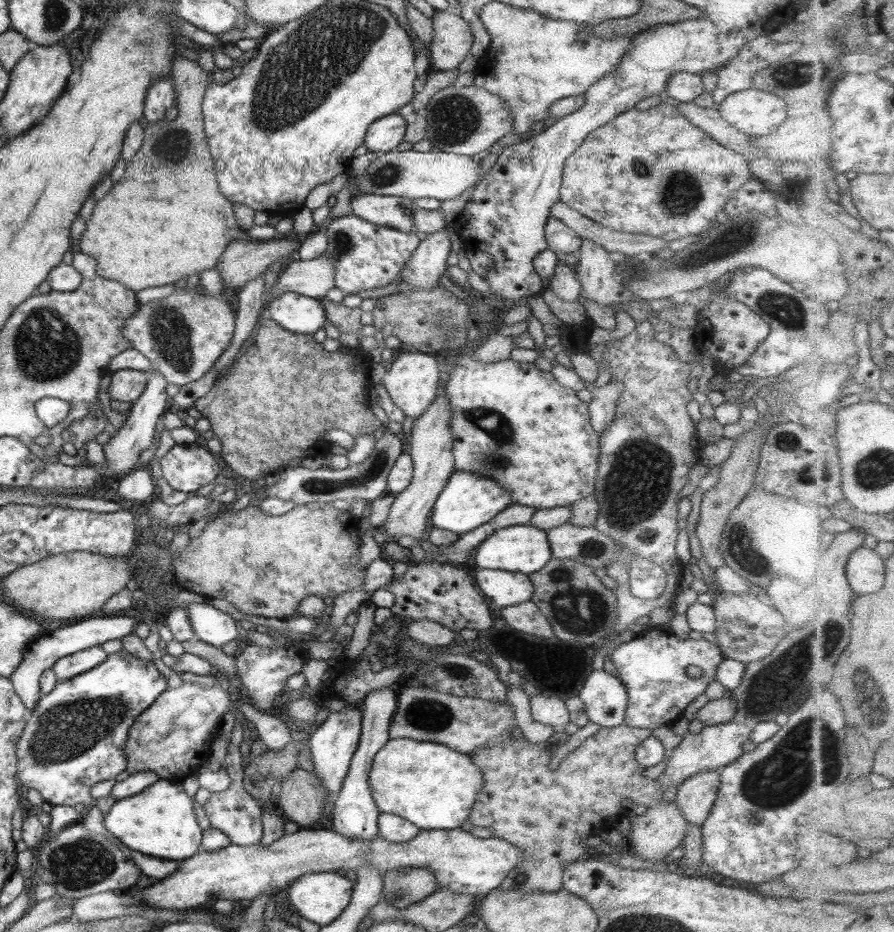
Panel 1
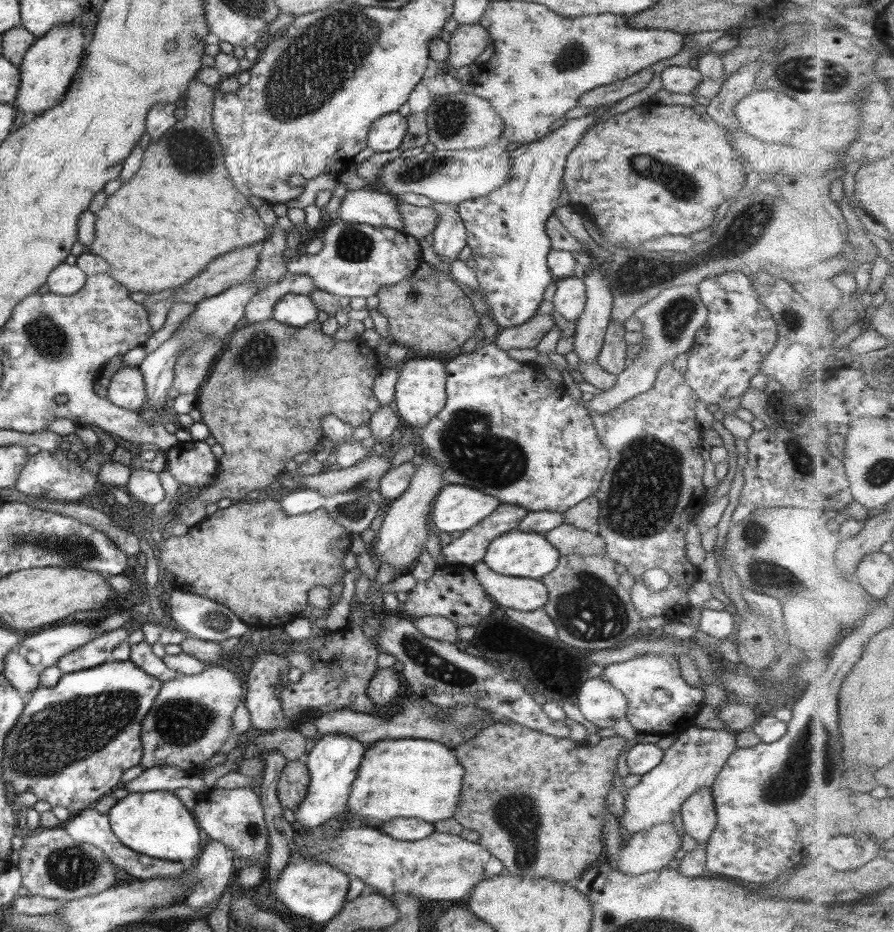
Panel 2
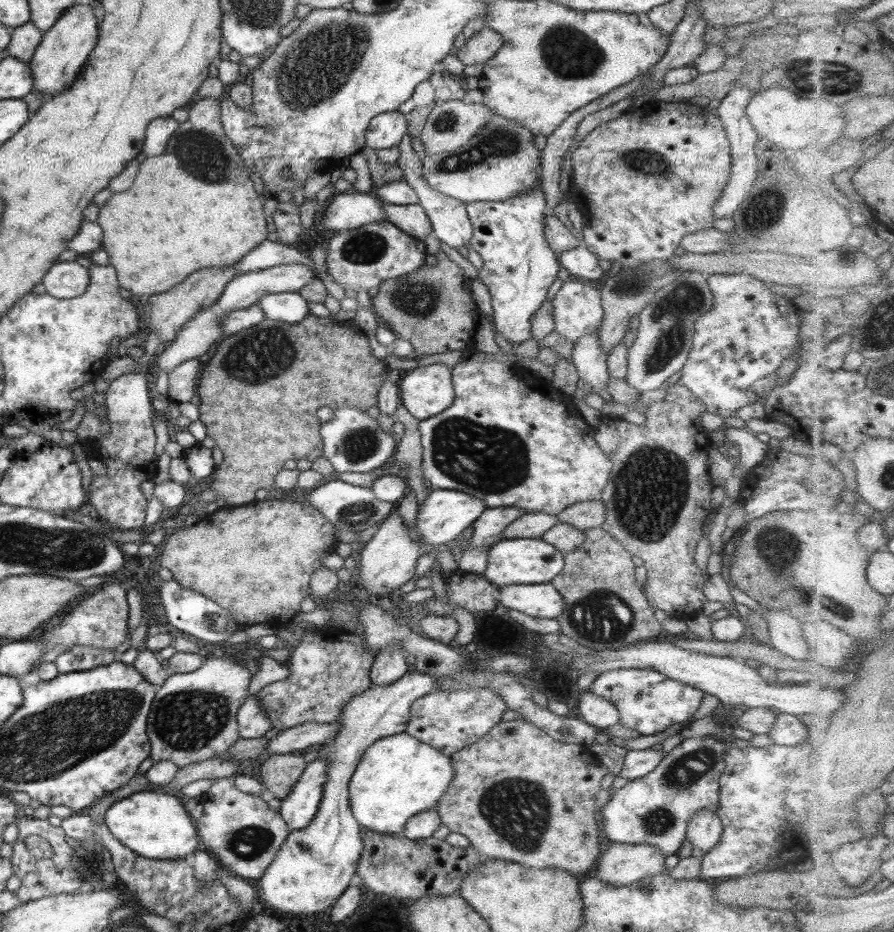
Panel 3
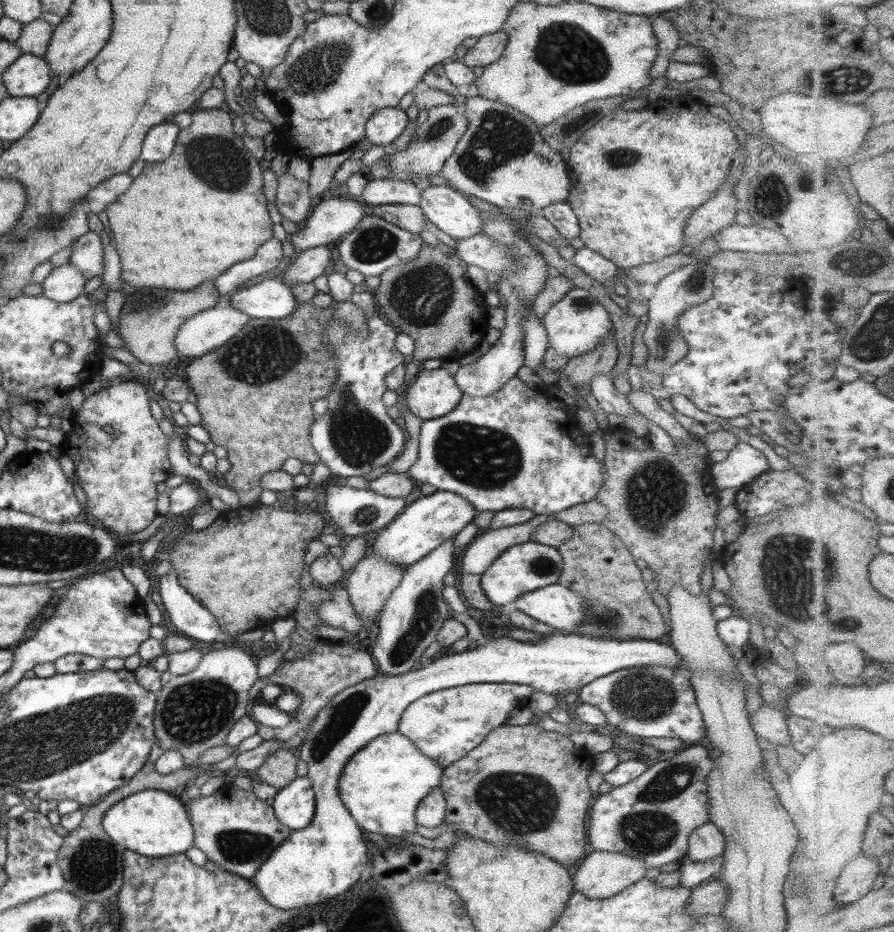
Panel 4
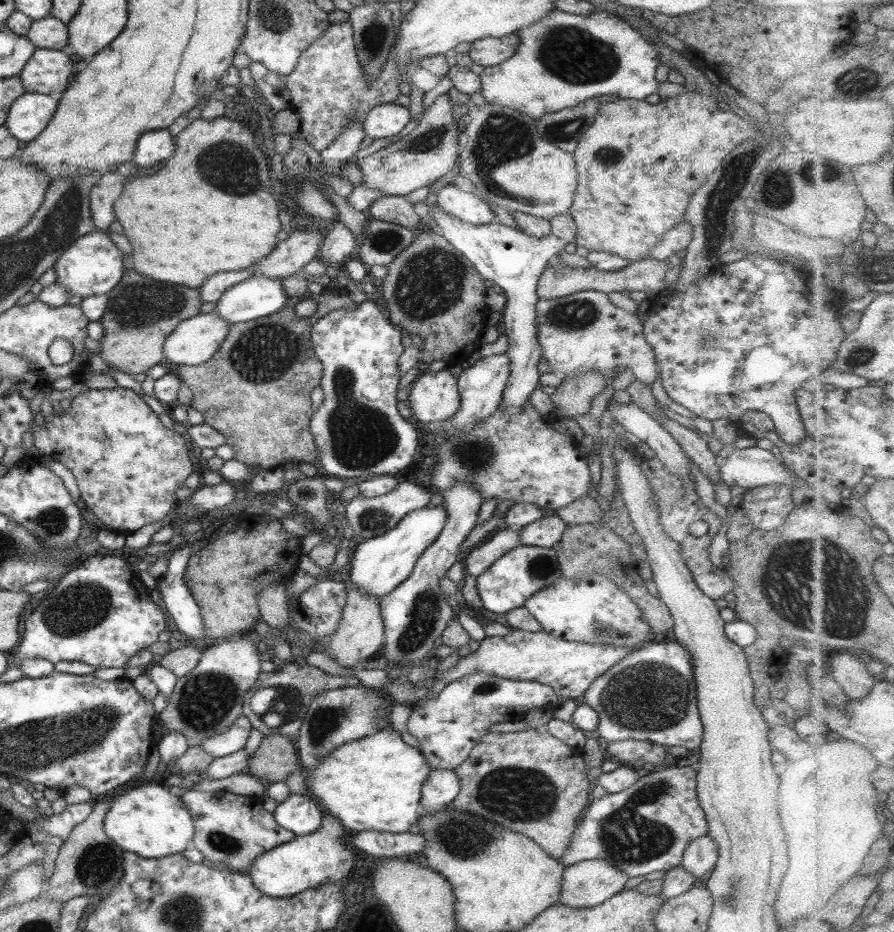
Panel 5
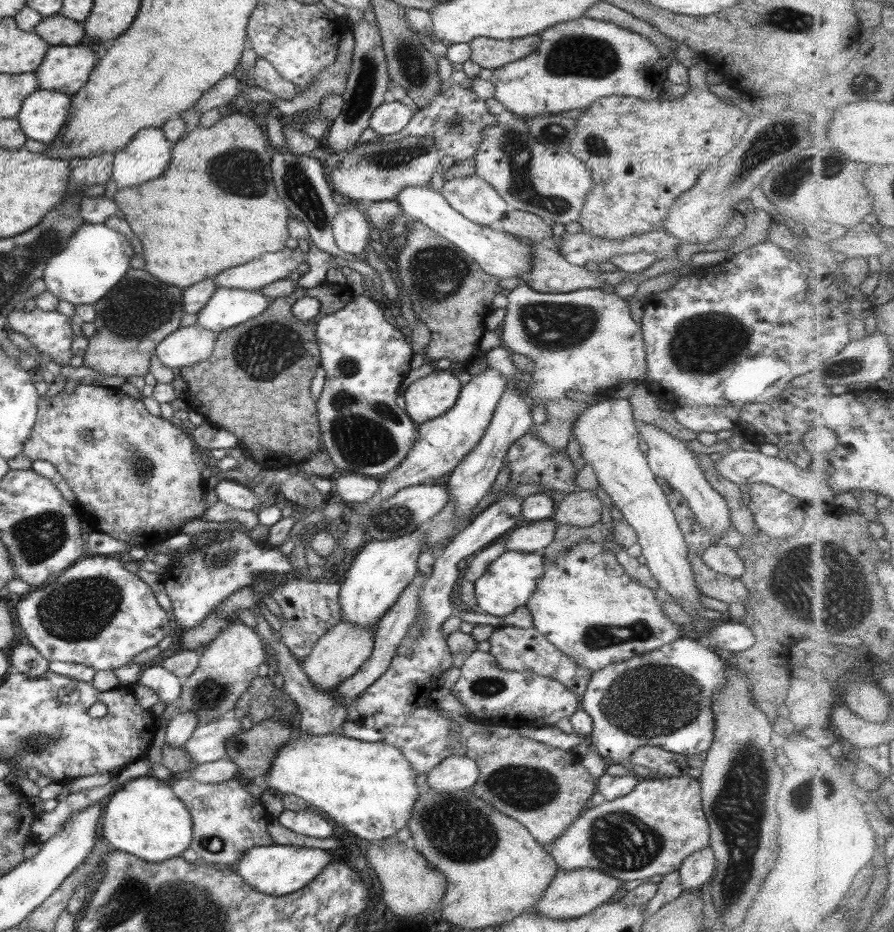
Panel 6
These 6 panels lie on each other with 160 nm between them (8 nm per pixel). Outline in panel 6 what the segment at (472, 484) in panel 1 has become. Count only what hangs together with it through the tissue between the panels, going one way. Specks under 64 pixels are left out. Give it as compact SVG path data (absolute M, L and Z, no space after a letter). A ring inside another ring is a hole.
M425 526L416 528L412 533L406 535L391 538L389 540L372 540L368 543L363 543L363 546L359 548L359 552L353 561L351 566L344 574L344 581L339 584L339 602L342 612L342 618L354 625L360 627L370 627L377 622L377 618L381 618L384 612L387 612L388 608L399 598L403 589L413 580L413 577L418 574L416 569L417 558L419 554L425 549L424 536Z

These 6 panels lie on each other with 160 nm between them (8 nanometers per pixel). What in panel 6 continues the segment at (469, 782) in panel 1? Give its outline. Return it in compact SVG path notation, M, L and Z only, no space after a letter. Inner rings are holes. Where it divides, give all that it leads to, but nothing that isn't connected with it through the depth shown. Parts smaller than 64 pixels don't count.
M299 733L297 739L289 741L280 750L272 762L271 770L263 779L267 781L269 792L274 795L298 796L306 802L308 808L317 810L321 815L327 815L333 822L343 826L347 838L379 841L406 827L413 804L422 789L415 784L415 776L417 773L411 768L403 753L390 744L363 742L335 733L323 736Z

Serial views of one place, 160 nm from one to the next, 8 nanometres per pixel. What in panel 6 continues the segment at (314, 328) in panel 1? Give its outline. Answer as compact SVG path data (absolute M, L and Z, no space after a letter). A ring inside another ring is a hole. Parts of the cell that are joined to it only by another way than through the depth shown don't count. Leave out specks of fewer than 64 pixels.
M217 288L207 304L197 312L196 323L218 333L259 316L270 301L270 297L258 290Z

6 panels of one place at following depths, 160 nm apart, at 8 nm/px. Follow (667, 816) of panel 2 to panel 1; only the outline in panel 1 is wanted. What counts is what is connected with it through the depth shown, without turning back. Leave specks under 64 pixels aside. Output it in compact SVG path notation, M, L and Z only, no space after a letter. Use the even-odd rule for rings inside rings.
M730 721L707 725L703 727L698 734L689 734L686 732L681 743L672 749L672 755L667 759L664 771L656 779L662 786L662 792L669 784L678 785L693 773L705 772L707 769L721 769L730 762L737 760L744 752L741 750L741 744L745 740L750 740L751 729L740 722Z

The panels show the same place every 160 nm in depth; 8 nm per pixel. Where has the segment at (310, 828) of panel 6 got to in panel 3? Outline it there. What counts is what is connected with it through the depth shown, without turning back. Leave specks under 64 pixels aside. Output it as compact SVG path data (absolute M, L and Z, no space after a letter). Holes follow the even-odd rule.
M316 757L307 763L299 780L289 794L281 800L281 818L290 829L305 828L317 812L322 799L322 786L327 780L328 760Z

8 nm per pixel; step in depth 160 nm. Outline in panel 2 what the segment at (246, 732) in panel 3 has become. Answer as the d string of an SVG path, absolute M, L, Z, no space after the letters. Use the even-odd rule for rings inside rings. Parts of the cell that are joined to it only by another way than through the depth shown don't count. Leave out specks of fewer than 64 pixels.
M261 652L253 658L246 670L245 708L249 713L250 732L262 733L284 726L285 718L277 695L275 684L279 672L288 667L288 660L282 654Z

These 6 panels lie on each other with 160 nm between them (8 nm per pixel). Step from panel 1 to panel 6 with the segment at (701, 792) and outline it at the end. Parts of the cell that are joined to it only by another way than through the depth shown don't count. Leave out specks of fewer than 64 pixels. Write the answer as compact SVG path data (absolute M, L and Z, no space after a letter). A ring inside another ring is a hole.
M707 846L690 852L677 870L682 890L703 889L711 880L714 868L715 859L711 848Z

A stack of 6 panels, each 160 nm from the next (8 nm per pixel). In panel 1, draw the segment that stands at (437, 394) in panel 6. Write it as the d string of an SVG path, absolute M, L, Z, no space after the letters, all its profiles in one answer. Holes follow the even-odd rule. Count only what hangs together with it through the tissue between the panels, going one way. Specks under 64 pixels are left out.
M399 352L380 381L395 407L401 410L405 418L409 417L415 422L434 397L439 382L439 368L432 354Z

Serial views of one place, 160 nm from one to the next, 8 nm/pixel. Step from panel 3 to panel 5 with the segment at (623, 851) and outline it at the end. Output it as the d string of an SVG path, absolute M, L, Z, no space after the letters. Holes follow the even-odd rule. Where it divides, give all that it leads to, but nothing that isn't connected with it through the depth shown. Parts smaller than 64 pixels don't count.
M580 860L564 867L557 903L569 908L593 908L618 894L627 879L606 860Z

